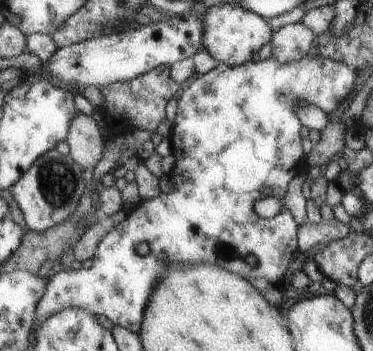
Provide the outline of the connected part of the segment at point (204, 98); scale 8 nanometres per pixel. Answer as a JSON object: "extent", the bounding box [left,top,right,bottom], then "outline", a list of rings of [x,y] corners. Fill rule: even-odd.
{"extent":[31,56,356,334],"outline":[[[270,56],[268,59],[262,59],[262,61],[248,61],[234,67],[219,64],[211,71],[200,74],[200,77],[196,77],[196,79],[190,83],[189,87],[182,90],[182,95],[180,95],[180,99],[178,99],[176,103],[176,114],[168,135],[171,155],[174,157],[174,166],[167,176],[167,178],[174,183],[172,191],[168,193],[159,192],[158,195],[154,195],[151,199],[144,199],[134,208],[130,209],[126,217],[124,217],[120,223],[114,224],[104,237],[98,241],[94,256],[91,258],[92,265],[88,267],[88,269],[80,268],[78,271],[65,270],[49,275],[44,294],[40,297],[40,300],[36,303],[36,309],[34,309],[34,325],[32,325],[31,333],[34,333],[36,325],[42,323],[50,313],[56,313],[56,311],[62,309],[62,307],[74,307],[74,309],[84,309],[84,311],[92,313],[94,316],[103,315],[106,319],[110,320],[113,325],[118,325],[127,331],[139,334],[140,323],[142,323],[142,313],[144,313],[148,301],[150,301],[150,293],[154,293],[154,287],[158,285],[160,277],[166,275],[170,269],[174,269],[174,265],[198,265],[198,263],[206,263],[206,265],[214,265],[214,267],[218,267],[218,269],[230,271],[230,273],[234,273],[234,275],[246,279],[256,291],[260,291],[260,296],[264,297],[264,300],[269,305],[278,308],[283,297],[284,273],[288,267],[288,263],[292,261],[292,257],[299,251],[296,240],[297,224],[288,209],[278,211],[274,217],[270,217],[269,219],[260,219],[260,217],[252,211],[252,205],[254,205],[254,201],[264,199],[264,197],[270,197],[270,195],[282,201],[284,195],[286,195],[290,179],[300,174],[306,166],[299,138],[300,124],[294,115],[294,107],[298,107],[298,105],[302,105],[302,103],[310,103],[311,105],[316,105],[321,111],[330,113],[353,91],[356,77],[356,71],[342,63],[331,61],[326,57],[308,56],[304,56],[302,59],[294,61],[294,63],[278,63],[278,61],[274,61],[274,57]],[[140,243],[146,243],[146,245],[148,245],[148,253],[146,253],[146,255],[138,255],[136,247],[140,245]]]}

